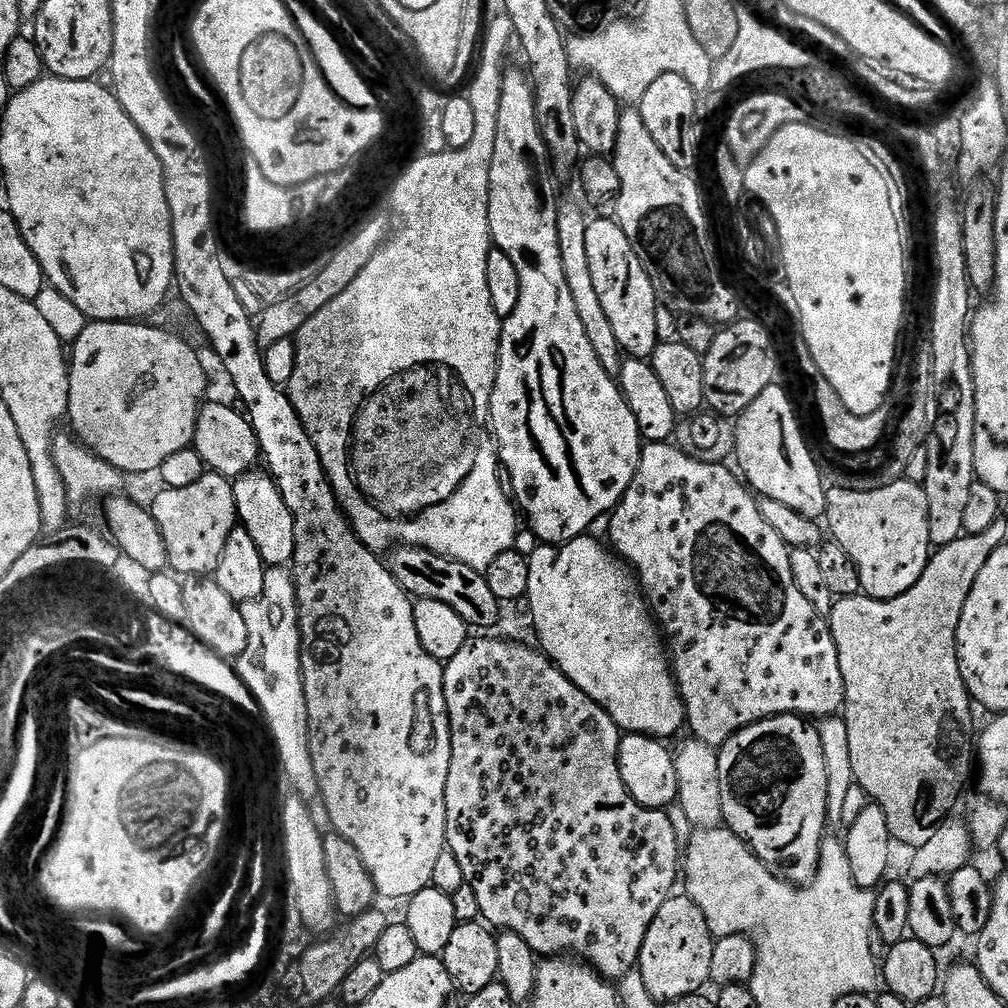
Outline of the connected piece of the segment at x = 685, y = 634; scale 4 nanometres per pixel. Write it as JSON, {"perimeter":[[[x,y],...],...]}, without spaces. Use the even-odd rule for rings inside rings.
{"perimeter":[[[645,443],[640,453],[640,465],[636,476],[612,512],[613,521],[607,533],[613,540],[611,543],[614,545],[615,551],[634,569],[653,617],[659,621],[667,635],[668,632],[672,635],[670,667],[675,675],[680,696],[684,700],[686,724],[689,729],[692,727],[691,735],[715,749],[719,749],[720,745],[726,743],[738,730],[759,720],[765,720],[771,716],[790,715],[823,718],[837,715],[844,706],[842,666],[838,662],[838,646],[832,637],[829,621],[818,615],[814,606],[810,606],[810,602],[806,602],[802,590],[798,590],[790,566],[792,553],[789,546],[762,514],[757,497],[749,491],[745,481],[739,475],[737,476],[724,464],[711,464],[690,458],[675,443]]]}

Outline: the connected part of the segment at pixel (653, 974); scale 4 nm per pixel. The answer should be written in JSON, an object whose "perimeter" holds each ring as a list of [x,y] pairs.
{"perimeter":[[[673,894],[658,910],[654,922],[650,922],[650,930],[646,930],[646,938],[642,942],[640,951],[640,963],[638,971],[642,974],[642,982],[646,982],[646,990],[650,990],[657,1002],[677,1000],[683,996],[695,996],[701,991],[700,988],[710,980],[710,958],[714,937],[708,928],[706,918],[702,910],[686,894]]]}

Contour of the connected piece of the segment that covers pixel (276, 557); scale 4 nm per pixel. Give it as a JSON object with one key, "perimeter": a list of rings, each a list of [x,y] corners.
{"perimeter":[[[253,470],[235,477],[232,489],[236,498],[236,515],[239,523],[254,538],[265,565],[291,565],[296,554],[296,519],[286,506],[276,481],[267,471]]]}

